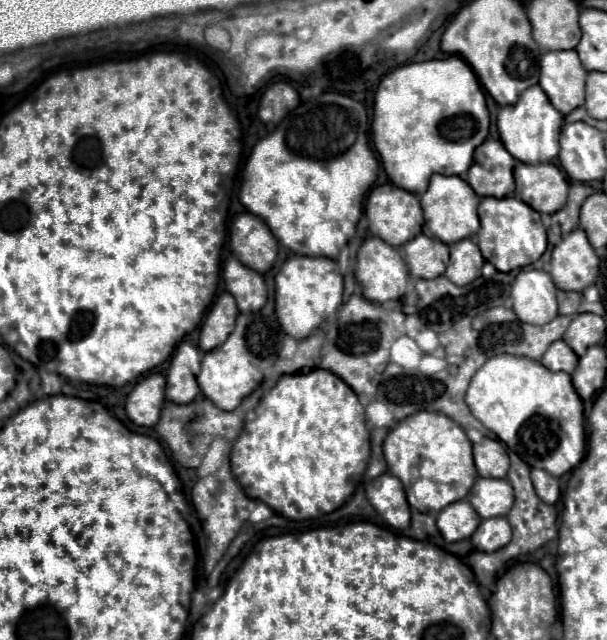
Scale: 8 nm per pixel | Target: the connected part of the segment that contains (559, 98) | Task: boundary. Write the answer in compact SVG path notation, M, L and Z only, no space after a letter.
M574 49L548 51L540 59L540 87L562 115L584 105L586 75Z

